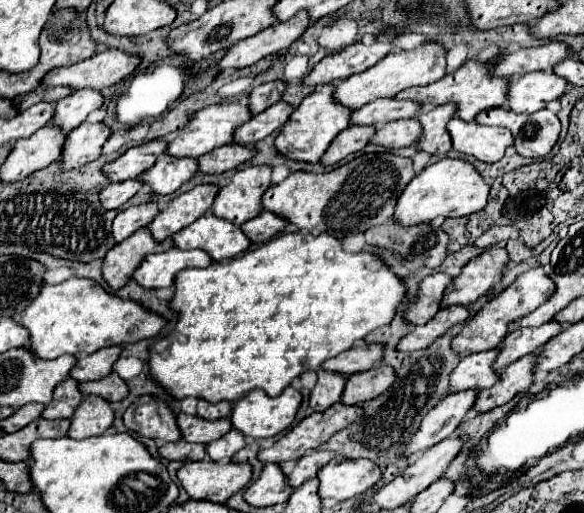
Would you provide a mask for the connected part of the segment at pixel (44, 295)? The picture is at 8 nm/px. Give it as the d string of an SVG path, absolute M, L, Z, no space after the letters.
M70 278L56 286L44 286L40 296L24 310L20 324L30 332L30 348L38 358L50 360L62 354L92 354L106 346L122 346L160 334L168 320L146 310L140 302L106 292L90 278Z

